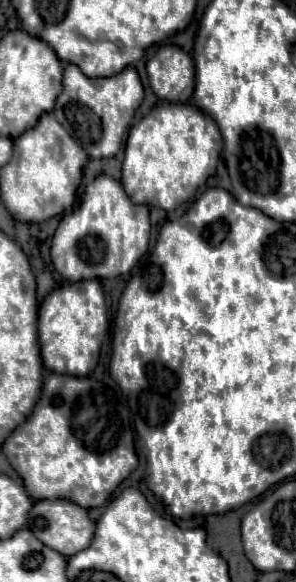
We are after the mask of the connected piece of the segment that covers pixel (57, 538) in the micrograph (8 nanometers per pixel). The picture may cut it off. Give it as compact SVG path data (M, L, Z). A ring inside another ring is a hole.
M55 499L55 501L35 501L33 509L29 511L29 523L27 527L33 531L33 535L49 545L51 549L59 551L65 557L71 557L73 553L79 553L81 549L89 547L89 541L93 539L95 533L95 523L89 519L87 509L65 501L65 499Z

